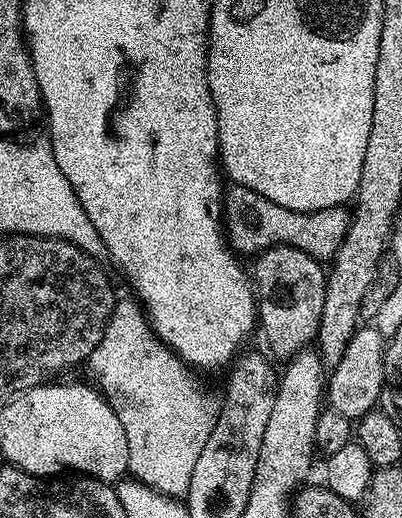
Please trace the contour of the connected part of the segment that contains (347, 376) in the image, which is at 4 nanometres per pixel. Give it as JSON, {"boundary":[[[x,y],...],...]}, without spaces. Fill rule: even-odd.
{"boundary":[[[360,326],[349,345],[346,346],[342,360],[336,368],[331,369],[326,380],[326,400],[338,414],[353,422],[367,412],[373,411],[380,403],[380,395],[384,393],[386,381],[386,337],[375,326]]]}

